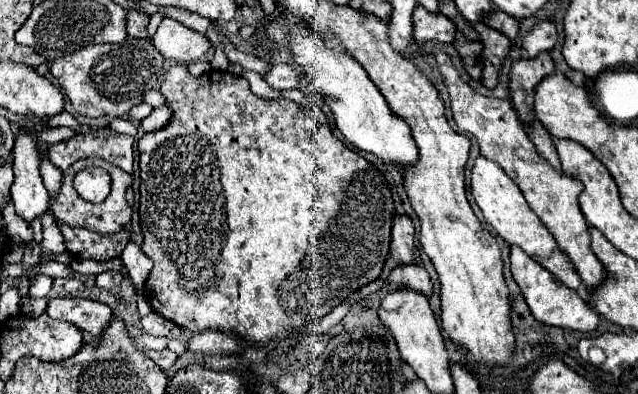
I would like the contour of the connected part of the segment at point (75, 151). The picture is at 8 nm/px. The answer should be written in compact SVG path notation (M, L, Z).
M98 131L92 135L74 135L66 141L48 145L48 159L62 173L82 157L102 157L104 161L120 167L126 173L132 171L132 143L128 135L114 135L108 131Z

